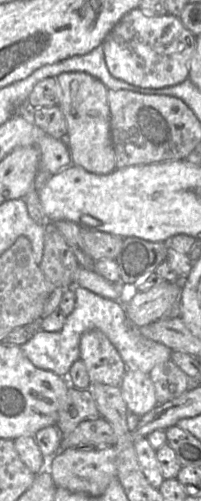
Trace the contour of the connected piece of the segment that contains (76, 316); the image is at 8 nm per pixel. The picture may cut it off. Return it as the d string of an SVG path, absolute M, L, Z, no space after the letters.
M73 287L75 307L66 317L61 330L46 332L38 330L21 349L28 359L38 368L66 376L71 366L80 359L80 339L91 329L102 331L118 350L128 369L137 369L149 375L157 364L170 360L172 351L161 343L143 337L128 320L126 305L119 300L99 296L85 288Z

